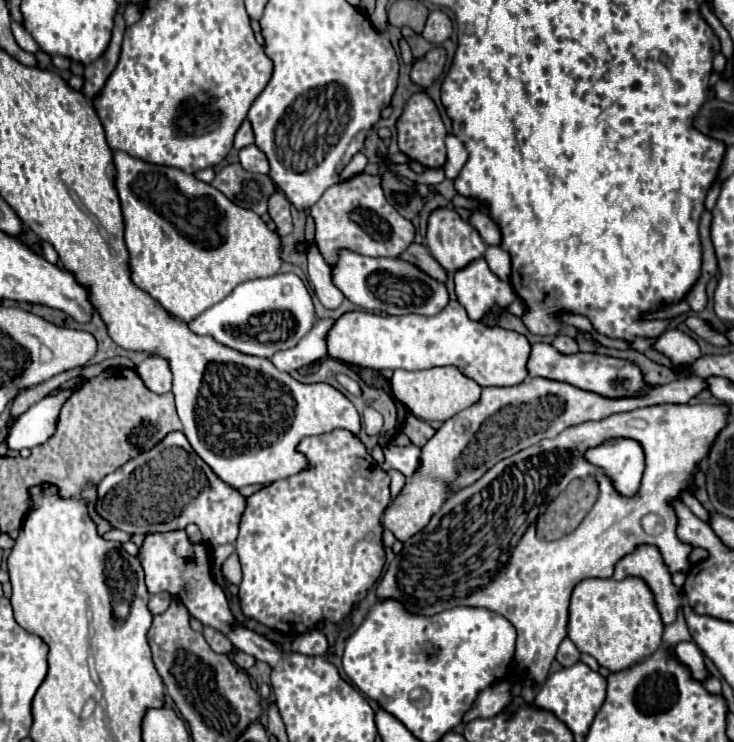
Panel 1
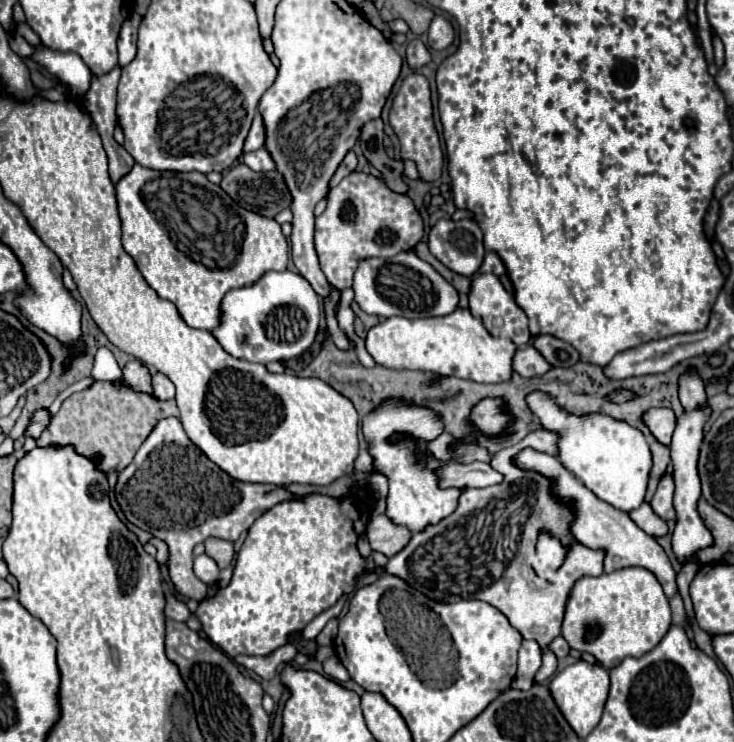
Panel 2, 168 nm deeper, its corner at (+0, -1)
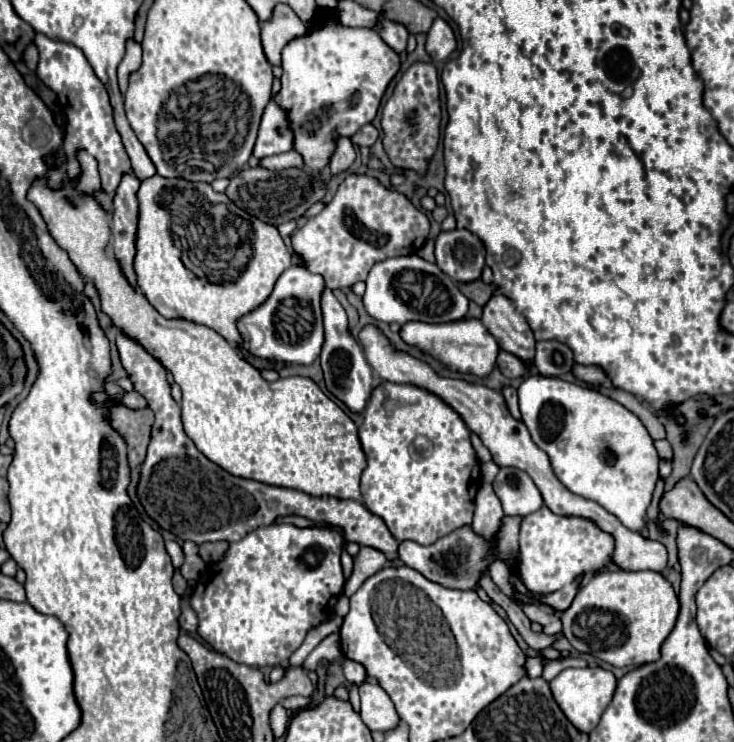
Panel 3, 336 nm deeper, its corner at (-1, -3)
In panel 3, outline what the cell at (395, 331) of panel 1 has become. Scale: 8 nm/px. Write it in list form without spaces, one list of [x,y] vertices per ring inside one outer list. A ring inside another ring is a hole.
[[[461,319],[461,321],[449,321],[449,323],[437,323],[437,325],[409,321],[401,327],[399,335],[407,345],[417,347],[419,351],[431,355],[433,359],[447,365],[451,371],[467,373],[467,375],[475,375],[483,379],[483,377],[489,377],[491,371],[495,369],[499,345],[479,319]]]

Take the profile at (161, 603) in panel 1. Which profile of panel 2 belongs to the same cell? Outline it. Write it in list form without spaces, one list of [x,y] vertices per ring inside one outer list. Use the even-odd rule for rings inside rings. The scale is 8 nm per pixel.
[[[166,593],[166,609],[164,609],[164,613],[166,613],[168,619],[174,619],[174,621],[188,621],[188,617],[190,617],[188,607],[182,601],[174,599],[170,593]]]

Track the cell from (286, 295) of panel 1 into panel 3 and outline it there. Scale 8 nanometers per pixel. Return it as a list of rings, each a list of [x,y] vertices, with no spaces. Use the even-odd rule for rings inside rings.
[[[291,265],[287,271],[281,273],[267,301],[261,303],[257,309],[253,309],[253,313],[247,313],[245,317],[237,321],[237,329],[243,339],[237,347],[261,359],[275,359],[275,361],[295,363],[295,365],[313,363],[319,357],[321,345],[325,341],[321,307],[319,307],[323,287],[325,287],[325,281],[321,275],[315,275],[299,265]],[[251,325],[259,327],[263,333],[263,341],[259,347],[251,343],[251,333],[249,333]]]

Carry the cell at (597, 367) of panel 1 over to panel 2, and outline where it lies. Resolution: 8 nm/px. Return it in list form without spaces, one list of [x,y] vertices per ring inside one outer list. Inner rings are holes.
[[[520,347],[514,353],[512,359],[512,371],[516,371],[522,377],[536,377],[536,375],[544,375],[546,371],[550,371],[552,365],[544,361],[544,357],[532,347]]]

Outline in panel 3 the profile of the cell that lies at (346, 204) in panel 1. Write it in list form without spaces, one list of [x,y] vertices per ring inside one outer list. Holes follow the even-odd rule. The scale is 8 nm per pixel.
[[[347,175],[339,185],[331,203],[315,217],[311,217],[301,229],[293,233],[293,251],[303,257],[311,273],[319,273],[329,289],[349,289],[357,281],[365,281],[369,269],[389,257],[417,253],[429,235],[429,219],[419,211],[403,193],[383,187],[375,177],[369,175]]]

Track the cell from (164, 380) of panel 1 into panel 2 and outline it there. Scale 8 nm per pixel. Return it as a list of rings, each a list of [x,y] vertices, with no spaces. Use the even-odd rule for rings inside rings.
[[[156,373],[152,377],[152,385],[154,385],[154,397],[156,399],[172,399],[174,397],[174,383],[166,375]]]

